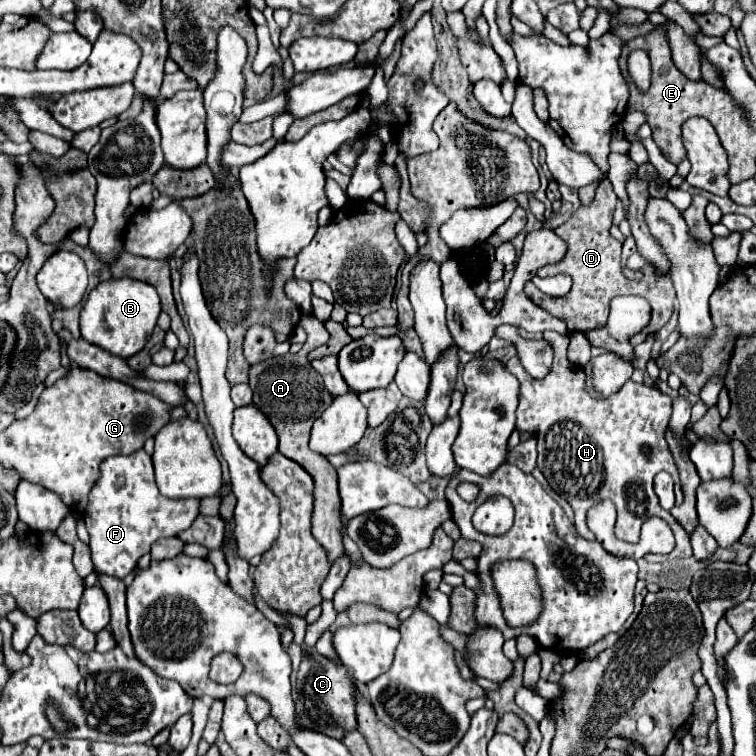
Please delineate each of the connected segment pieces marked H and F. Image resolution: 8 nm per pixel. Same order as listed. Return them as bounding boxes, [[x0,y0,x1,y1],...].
[[505,331,691,559],[85,449,199,577]]

